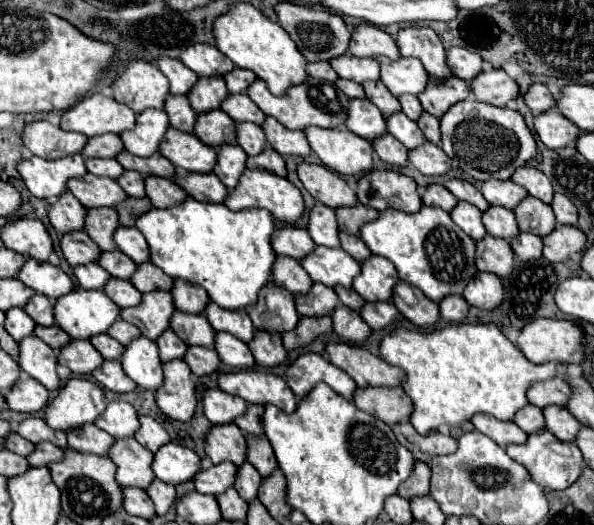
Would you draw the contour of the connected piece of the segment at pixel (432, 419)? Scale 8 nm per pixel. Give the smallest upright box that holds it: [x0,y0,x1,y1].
[380,322,556,434]

